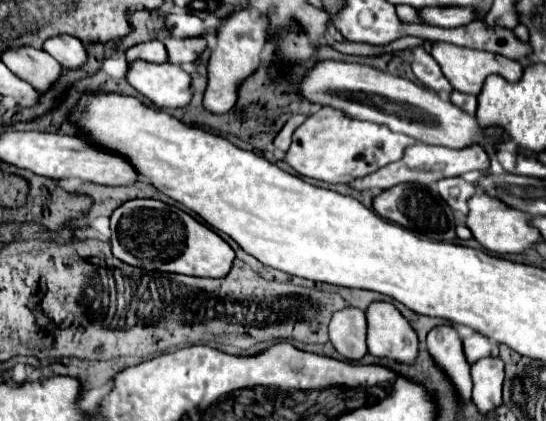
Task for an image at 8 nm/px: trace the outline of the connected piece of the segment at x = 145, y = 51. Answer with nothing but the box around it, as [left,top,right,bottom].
[126,41,168,63]

